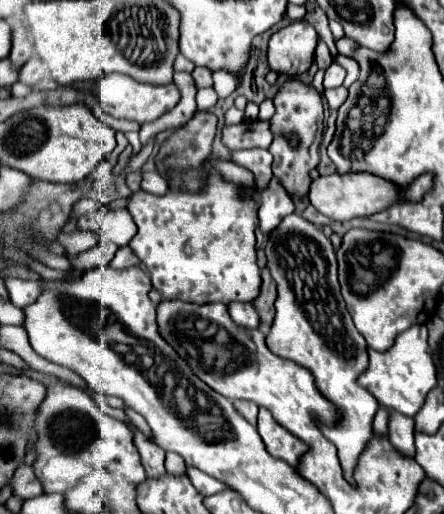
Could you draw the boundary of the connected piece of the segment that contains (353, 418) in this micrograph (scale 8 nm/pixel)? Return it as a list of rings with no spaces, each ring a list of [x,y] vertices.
[[[291,214],[281,220],[271,236],[267,236],[263,250],[267,256],[267,268],[277,282],[279,292],[275,300],[275,318],[267,334],[267,346],[275,354],[309,368],[323,396],[341,408],[341,422],[335,428],[325,426],[323,434],[337,446],[341,466],[351,482],[353,466],[373,434],[371,422],[379,410],[379,402],[371,392],[357,384],[359,372],[367,368],[367,342],[353,326],[351,314],[341,296],[333,244],[317,224],[299,214]]]

